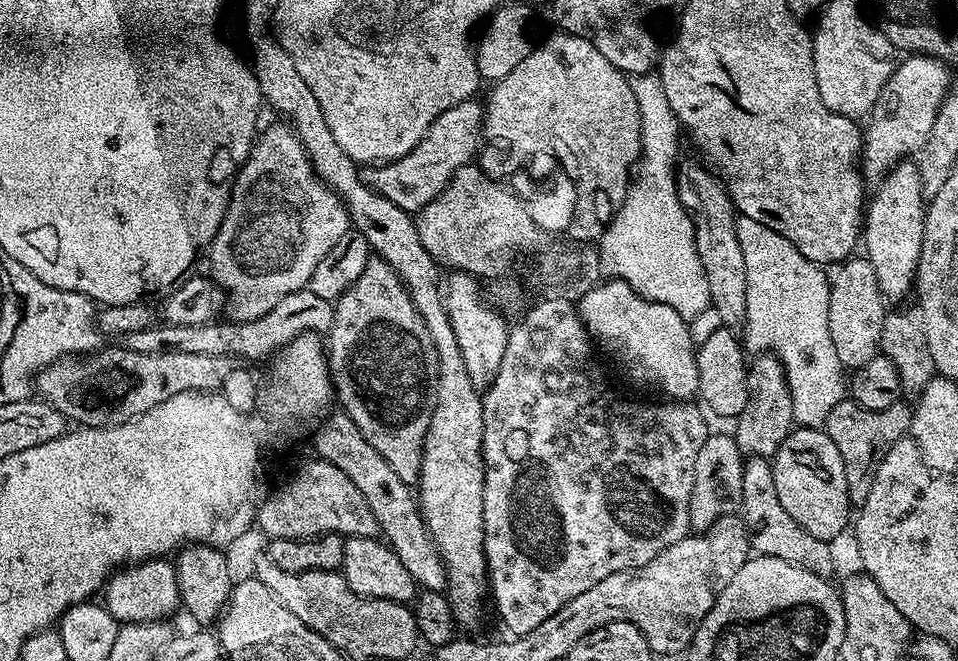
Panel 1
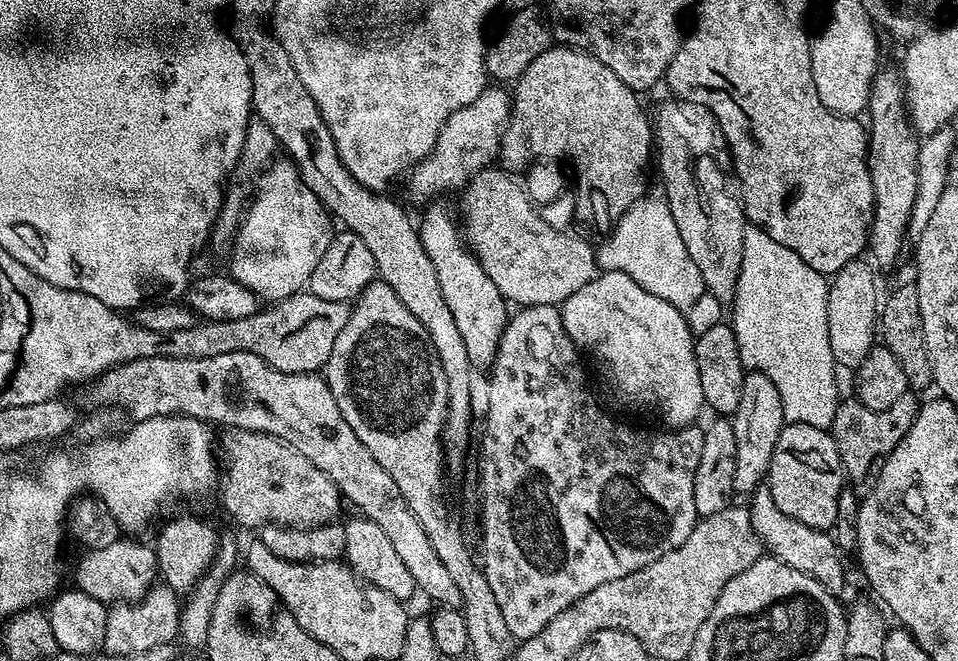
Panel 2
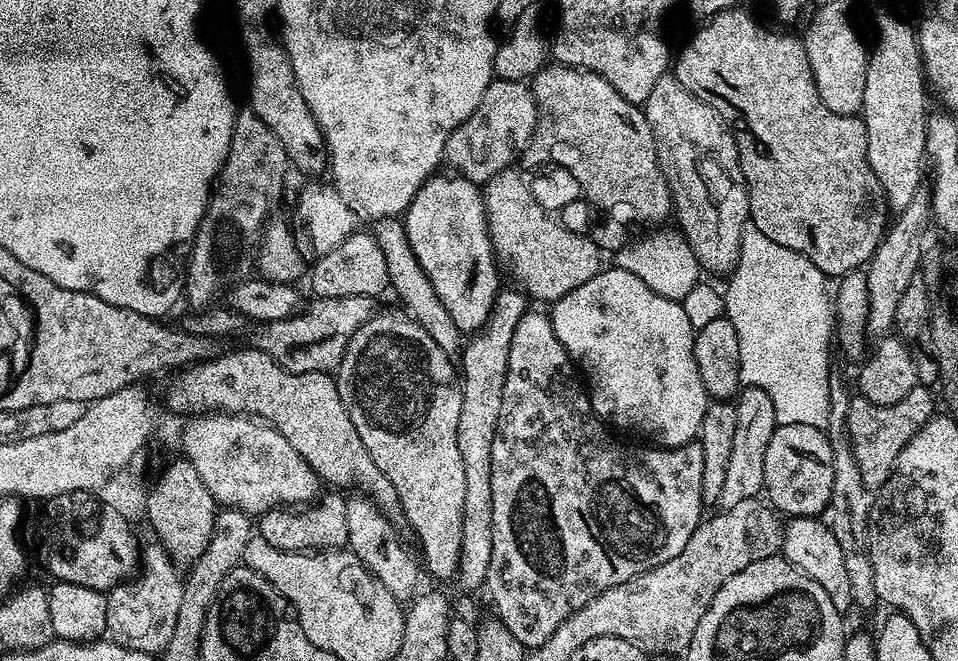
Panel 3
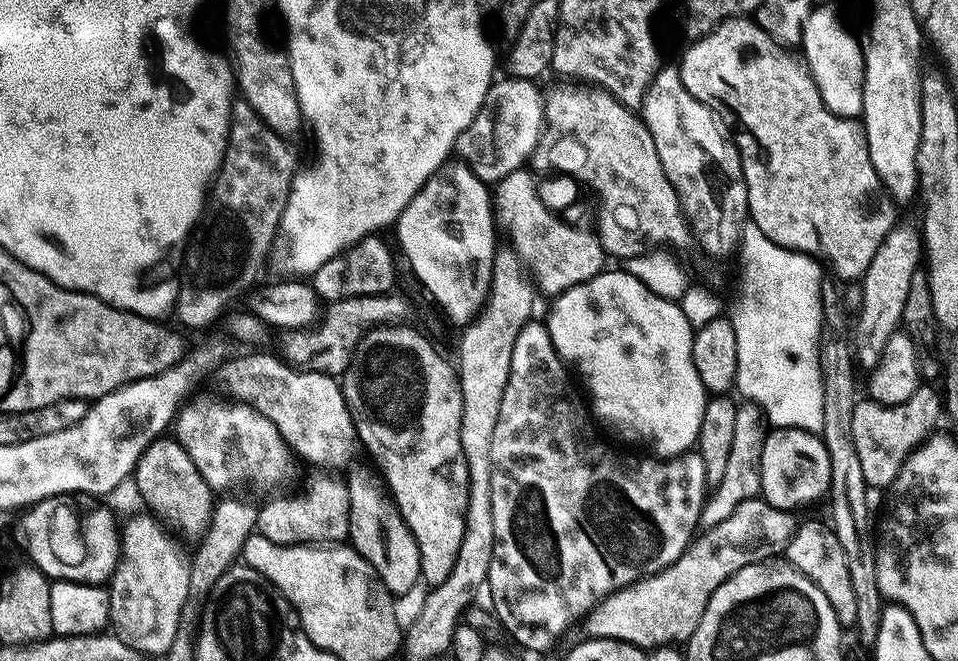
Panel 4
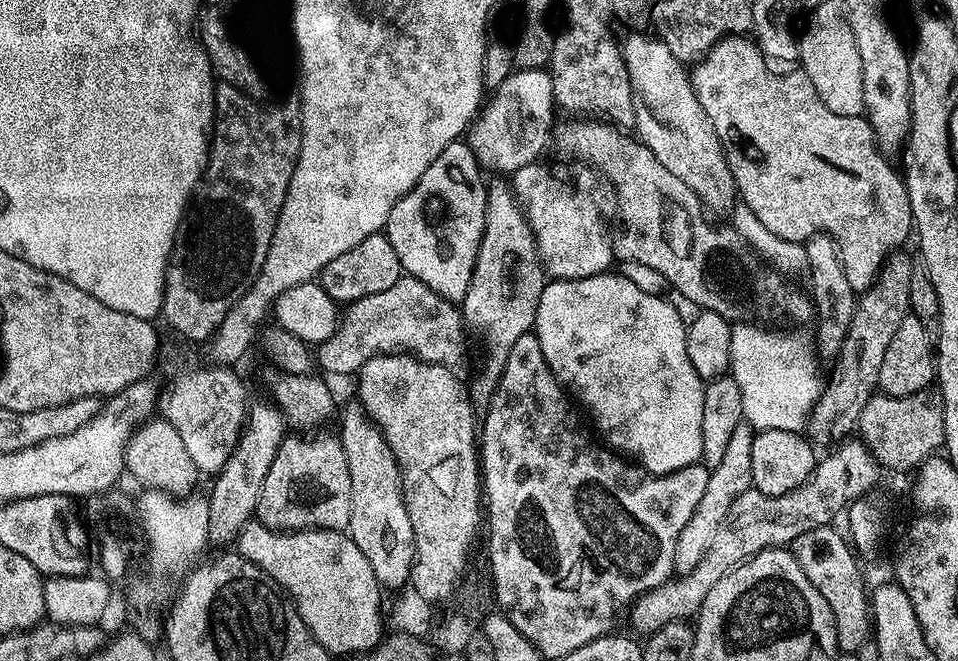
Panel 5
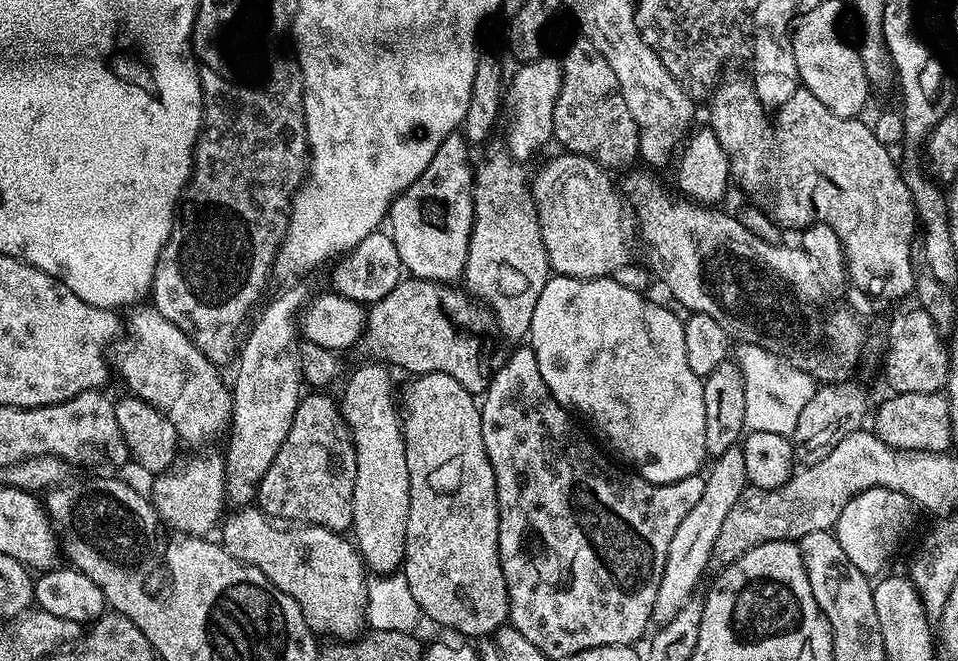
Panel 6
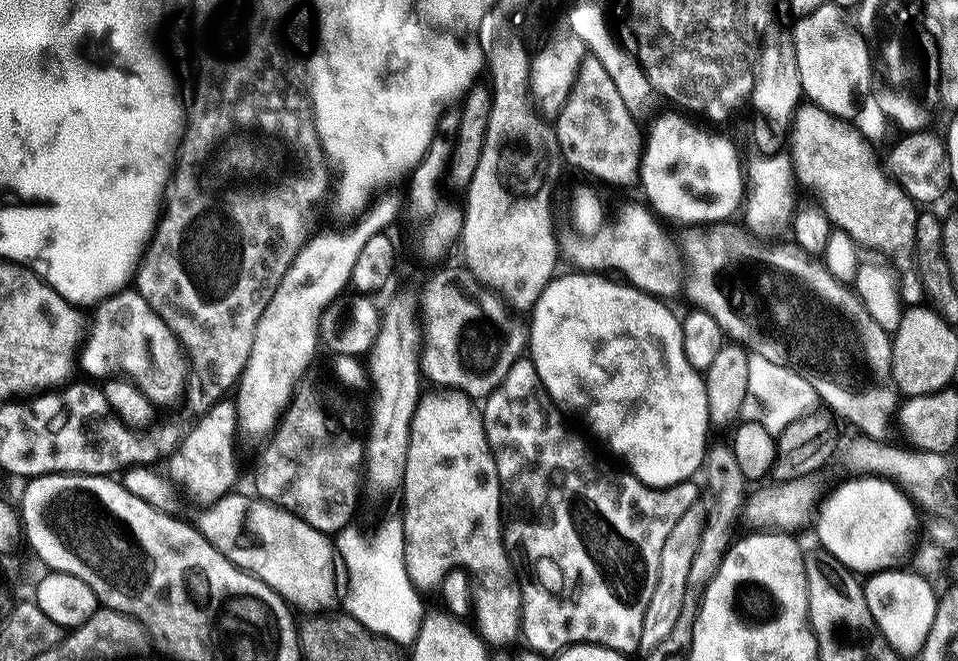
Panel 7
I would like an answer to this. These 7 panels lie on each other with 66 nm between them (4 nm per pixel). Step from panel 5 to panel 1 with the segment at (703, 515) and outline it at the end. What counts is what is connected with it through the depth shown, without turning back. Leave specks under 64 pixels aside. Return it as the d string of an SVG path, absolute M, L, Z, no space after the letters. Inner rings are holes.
M771 354L757 355L748 365L746 410L742 410L742 414L734 420L736 445L745 457L772 458L794 428L793 414L790 386L779 358Z

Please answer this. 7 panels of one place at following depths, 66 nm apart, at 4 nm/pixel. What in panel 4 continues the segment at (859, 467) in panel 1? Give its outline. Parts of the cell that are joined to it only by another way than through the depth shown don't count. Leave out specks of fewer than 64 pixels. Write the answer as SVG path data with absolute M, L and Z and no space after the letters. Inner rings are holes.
M921 386L917 392L906 402L897 404L879 404L871 398L857 399L854 406L854 422L852 423L852 437L854 438L854 450L858 450L858 462L862 465L862 474L869 489L887 489L896 481L896 475L902 470L902 466L908 461L908 455L914 449L919 448L929 436L937 431L936 423L942 419L942 396L928 386Z

